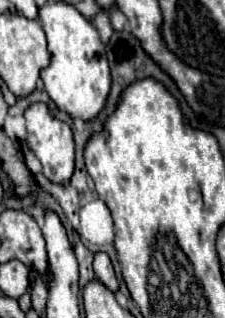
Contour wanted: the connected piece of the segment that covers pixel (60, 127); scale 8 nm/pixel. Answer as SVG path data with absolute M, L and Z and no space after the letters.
M33 104L25 112L27 120L27 132L29 132L29 146L33 154L39 158L43 166L43 174L53 182L53 184L69 184L73 172L75 172L75 144L73 144L73 132L71 128L55 120L45 104Z

